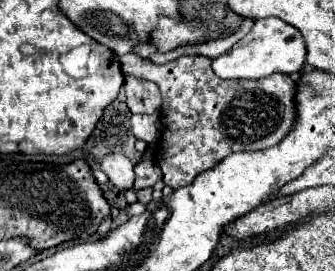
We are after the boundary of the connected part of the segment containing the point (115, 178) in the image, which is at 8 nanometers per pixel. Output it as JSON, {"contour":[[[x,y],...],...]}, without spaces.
{"contour":[[[111,154],[107,158],[103,158],[101,162],[101,170],[109,176],[109,180],[113,182],[113,186],[121,192],[129,190],[135,182],[135,172],[133,172],[133,164],[129,162],[127,156],[123,154]]]}

